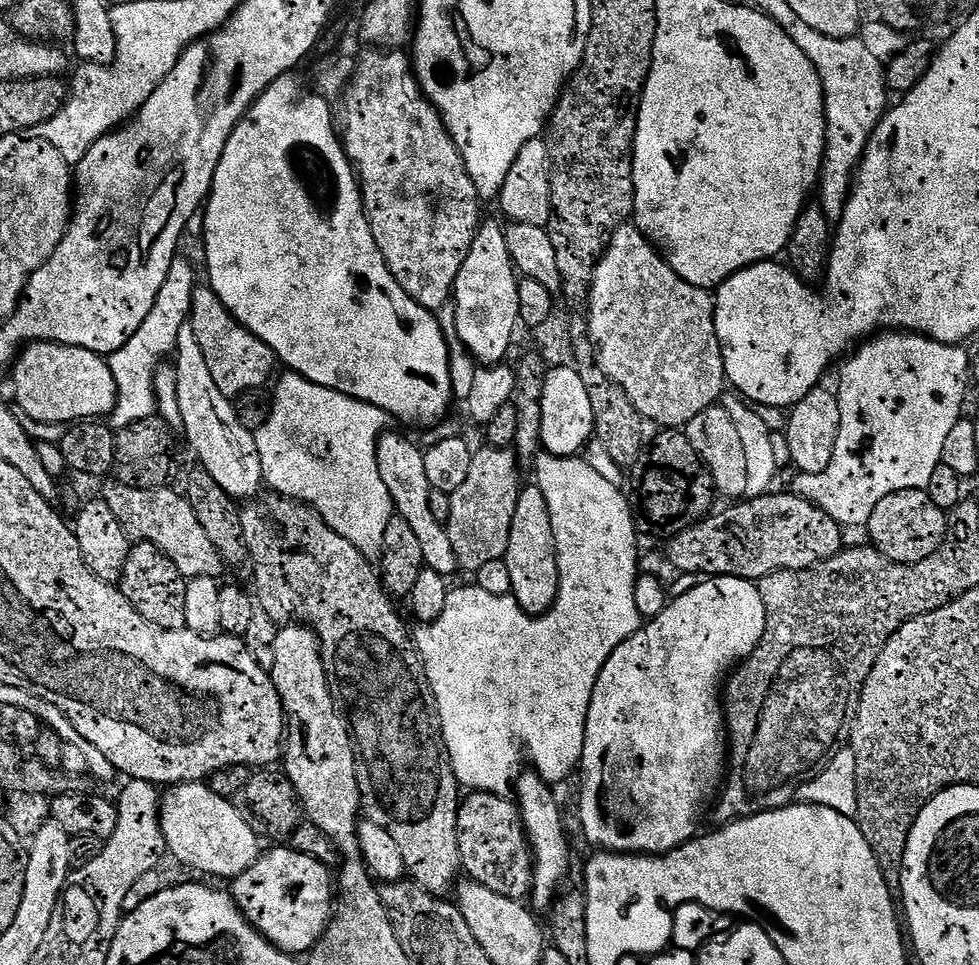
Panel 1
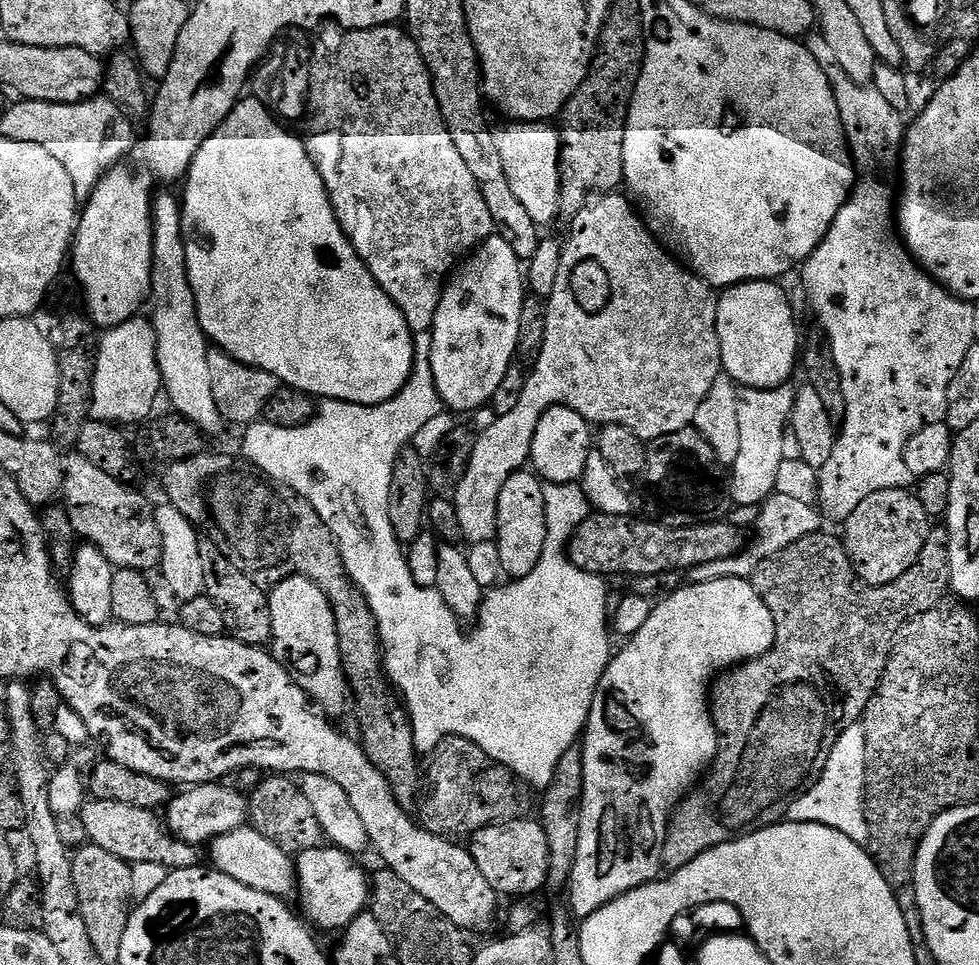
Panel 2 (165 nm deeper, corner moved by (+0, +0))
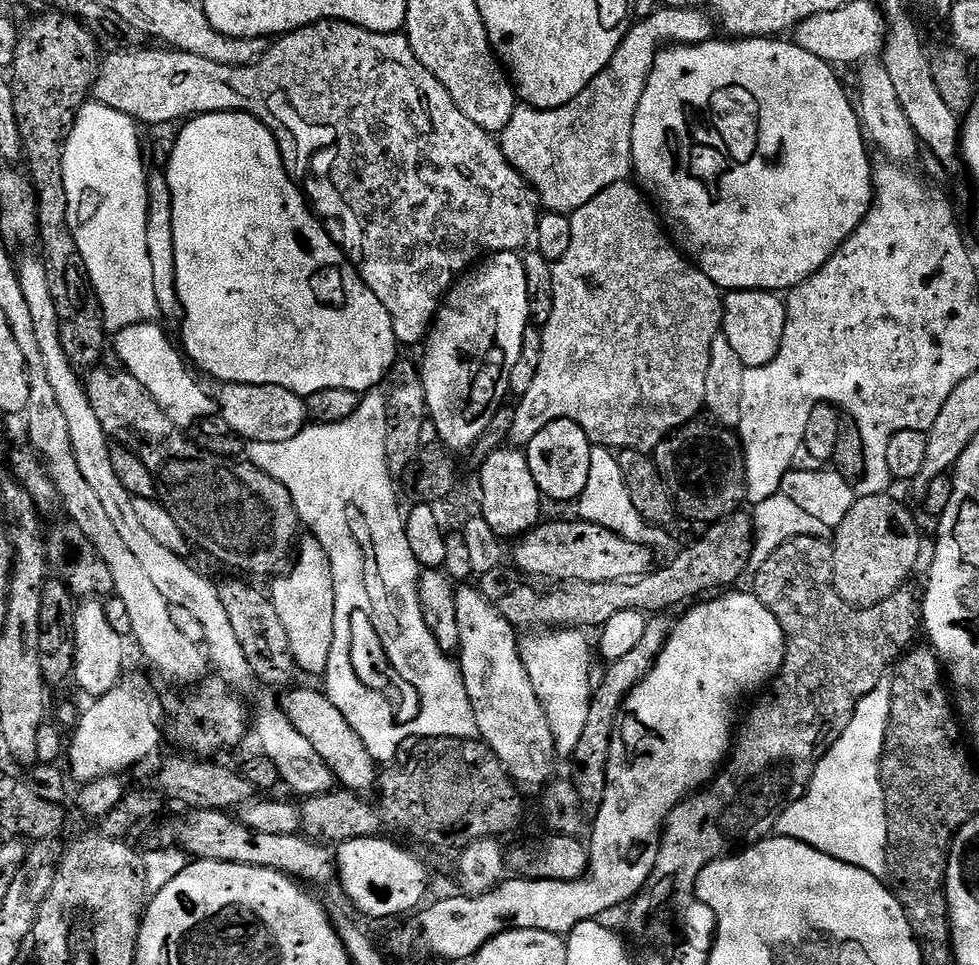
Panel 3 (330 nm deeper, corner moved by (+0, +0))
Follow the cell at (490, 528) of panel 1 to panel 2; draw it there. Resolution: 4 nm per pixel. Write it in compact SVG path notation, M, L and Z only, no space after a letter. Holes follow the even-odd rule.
M600 194L591 201L589 208L584 208L576 216L572 224L572 241L563 245L562 266L558 266L558 282L554 290L546 298L546 342L542 346L540 356L534 361L533 372L527 373L526 390L522 390L522 402L510 410L510 414L502 414L493 419L493 424L483 433L477 435L474 454L470 454L470 462L466 466L466 474L456 484L454 499L458 510L458 524L462 526L464 540L468 544L490 542L496 539L498 530L498 494L502 494L502 486L506 486L506 478L521 471L531 461L534 434L538 430L538 422L542 414L551 408L573 408L580 412L582 418L592 426L617 424L626 426L635 432L636 437L645 442L662 438L666 434L674 434L678 430L692 424L694 414L698 414L698 406L702 406L706 394L710 394L710 386L722 376L722 346L718 338L718 299L717 289L707 284L695 272L689 270L677 257L671 255L667 248L652 235L641 213L634 207L633 201L627 195Z

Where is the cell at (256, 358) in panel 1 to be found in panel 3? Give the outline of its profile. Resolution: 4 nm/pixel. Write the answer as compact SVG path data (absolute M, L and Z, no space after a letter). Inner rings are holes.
M225 384L219 389L219 416L233 428L240 439L253 444L290 442L309 423L305 397L269 384Z

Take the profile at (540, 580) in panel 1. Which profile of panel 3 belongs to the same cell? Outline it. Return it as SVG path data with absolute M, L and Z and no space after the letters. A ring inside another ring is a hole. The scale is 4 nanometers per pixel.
M505 446L490 454L479 465L480 508L479 515L490 522L490 530L501 538L519 538L541 523L540 500L542 493L534 474L530 474L530 462L519 447Z

